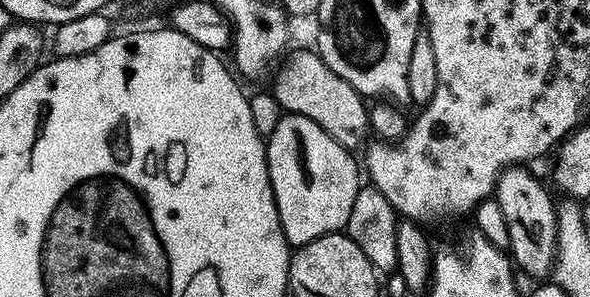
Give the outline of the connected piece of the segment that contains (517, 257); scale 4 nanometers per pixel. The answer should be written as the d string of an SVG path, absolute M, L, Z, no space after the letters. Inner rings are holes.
M527 165L507 167L499 174L495 183L493 198L505 213L505 225L509 225L509 255L514 266L524 271L533 281L543 281L552 274L555 266L557 245L556 200L551 200L552 192L531 172ZM551 194L551 195L550 195ZM520 267L520 268L519 268ZM547 275L547 276L546 276Z

